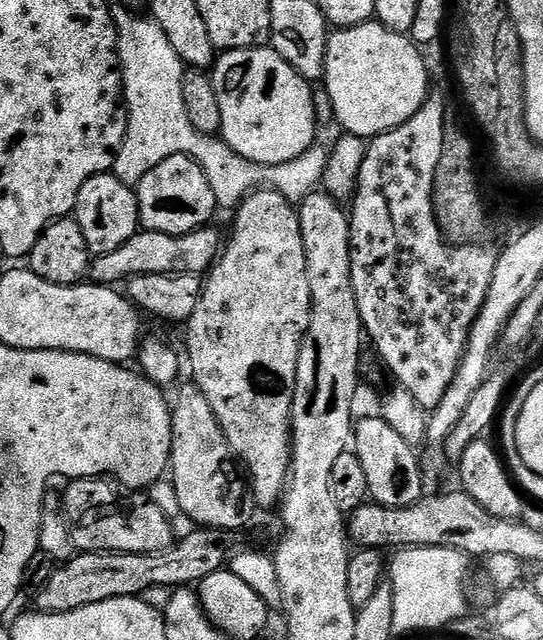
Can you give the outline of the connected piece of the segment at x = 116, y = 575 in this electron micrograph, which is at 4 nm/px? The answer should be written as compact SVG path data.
M194 531L179 540L163 553L83 553L59 564L52 579L44 588L37 590L39 613L67 613L92 603L104 603L104 599L142 597L149 589L173 590L175 587L190 587L203 581L208 575L218 572L228 561L225 553L211 534Z

